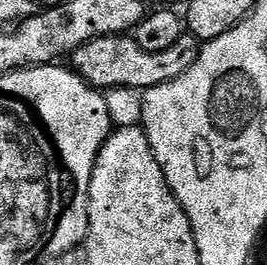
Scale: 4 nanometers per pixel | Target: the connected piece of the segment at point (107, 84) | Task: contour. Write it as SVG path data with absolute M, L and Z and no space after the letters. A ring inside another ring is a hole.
M185 33L171 49L163 49L163 53L147 53L137 44L136 38L124 35L108 35L95 41L87 41L71 56L71 67L90 87L112 89L123 87L134 93L144 93L150 87L158 87L167 81L175 81L193 62L197 60L199 50L198 40ZM73 62L73 63L72 63Z

